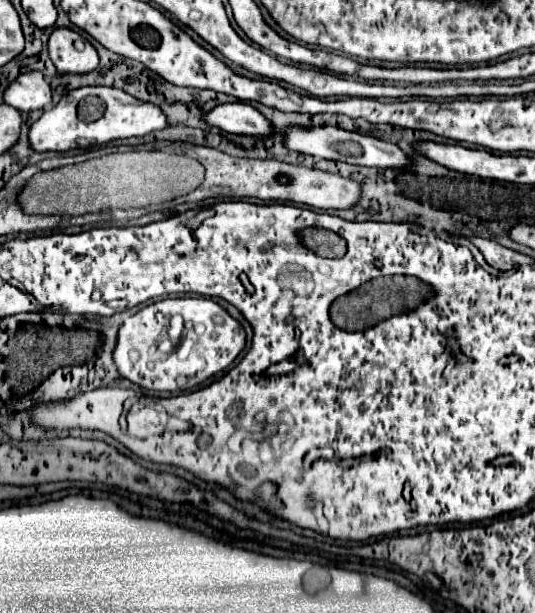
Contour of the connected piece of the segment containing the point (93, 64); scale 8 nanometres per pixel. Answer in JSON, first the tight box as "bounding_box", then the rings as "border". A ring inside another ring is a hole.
{"bounding_box":[48,27,98,73],"border":[[[56,27],[48,39],[50,59],[58,73],[90,73],[98,67],[98,53],[78,32],[66,27]],[[82,38],[84,51],[78,51],[74,42]]]}

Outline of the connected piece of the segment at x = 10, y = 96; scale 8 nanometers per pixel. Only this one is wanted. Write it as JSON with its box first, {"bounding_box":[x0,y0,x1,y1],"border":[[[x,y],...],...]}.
{"bounding_box":[4,71,52,113],"border":[[[40,71],[22,73],[4,93],[4,103],[12,105],[22,113],[30,113],[36,109],[44,109],[52,103],[52,89],[44,81]]]}

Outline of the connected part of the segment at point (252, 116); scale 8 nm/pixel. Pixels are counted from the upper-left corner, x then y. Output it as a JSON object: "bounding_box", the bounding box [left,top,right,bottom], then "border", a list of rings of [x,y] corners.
{"bounding_box":[204,103,272,137],"border":[[[250,103],[218,105],[208,115],[204,115],[204,121],[212,129],[220,129],[226,133],[236,133],[236,135],[264,137],[272,133],[272,123]]]}

